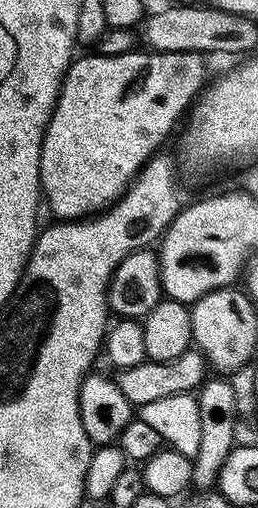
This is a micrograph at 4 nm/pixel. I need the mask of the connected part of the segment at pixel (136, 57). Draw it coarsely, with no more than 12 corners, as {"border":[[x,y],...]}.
{"border":[[200,52],[78,55],[41,143],[58,221],[96,216],[207,83]]}

